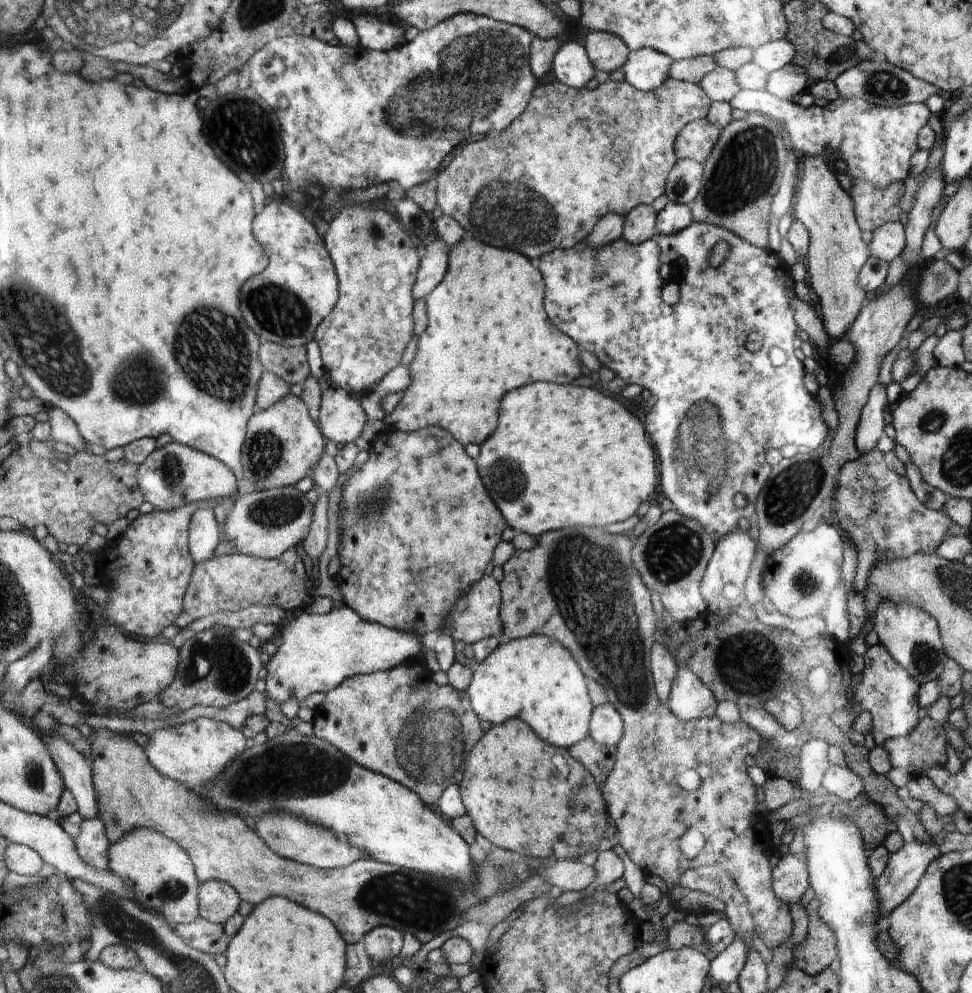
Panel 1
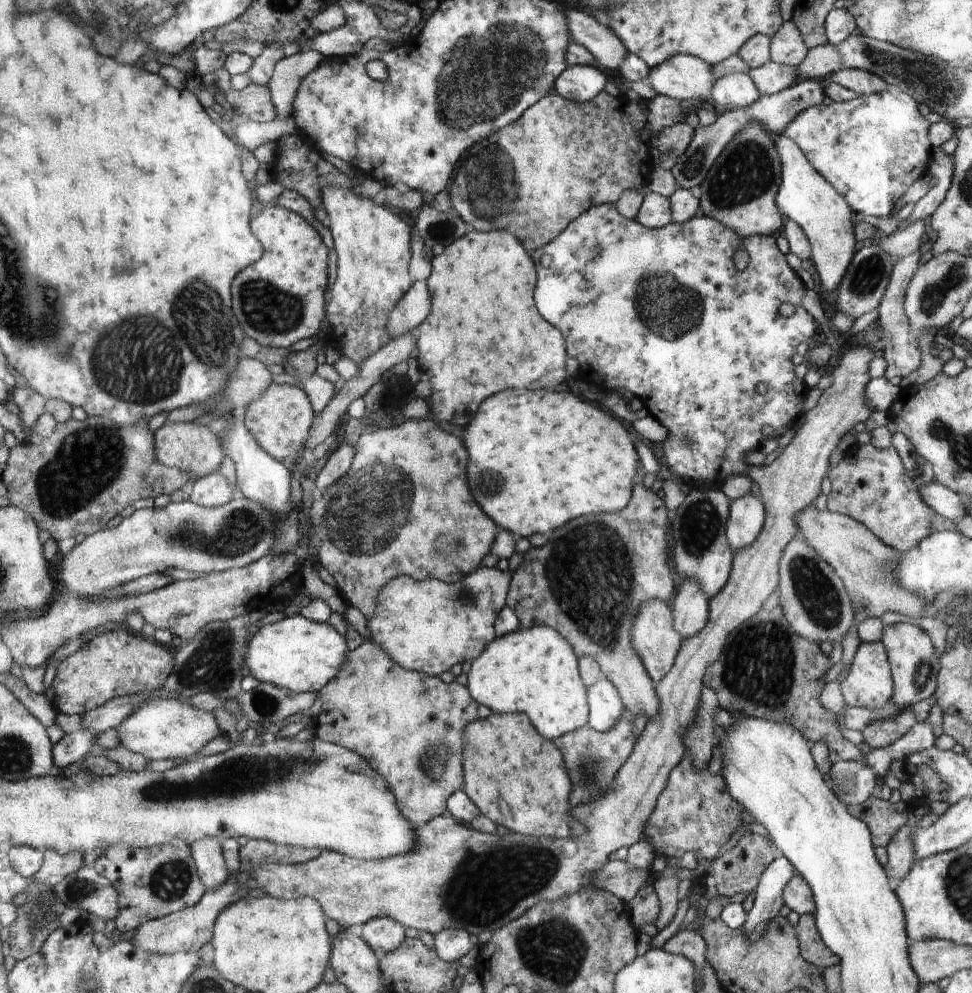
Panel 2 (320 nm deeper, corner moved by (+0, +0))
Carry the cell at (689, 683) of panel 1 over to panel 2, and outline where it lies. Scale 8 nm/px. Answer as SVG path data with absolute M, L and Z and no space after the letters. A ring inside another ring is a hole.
M693 580L678 581L675 596L670 601L673 627L682 640L700 632L709 617L709 599Z

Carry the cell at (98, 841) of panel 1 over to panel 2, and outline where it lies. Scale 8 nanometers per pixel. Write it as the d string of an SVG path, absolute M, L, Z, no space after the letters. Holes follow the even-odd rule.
M46 849L43 853L43 863L33 880L42 882L46 887L54 888L65 876L76 872L84 861L83 851L72 851L61 855Z

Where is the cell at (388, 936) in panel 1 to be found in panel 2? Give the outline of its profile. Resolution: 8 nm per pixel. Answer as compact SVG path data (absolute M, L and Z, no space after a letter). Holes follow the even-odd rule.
M376 917L362 925L361 937L374 950L386 953L396 950L405 942L406 927L393 918Z

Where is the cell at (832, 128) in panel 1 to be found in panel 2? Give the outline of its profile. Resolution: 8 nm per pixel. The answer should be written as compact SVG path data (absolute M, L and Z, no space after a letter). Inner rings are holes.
M893 87L880 94L858 95L848 102L834 101L830 106L825 106L823 103L820 103L812 108L808 107L795 117L795 119L785 128L782 135L786 135L796 142L800 147L800 150L806 155L808 162L817 170L818 174L821 174L838 191L838 194L842 195L842 198L846 200L853 212L860 212L860 214L866 214L866 216L876 216L876 218L880 218L881 216L890 217L894 207L904 198L907 190L911 187L911 184L928 172L931 161L930 142L928 138L930 123L920 114L917 106L918 102L910 97L909 94Z

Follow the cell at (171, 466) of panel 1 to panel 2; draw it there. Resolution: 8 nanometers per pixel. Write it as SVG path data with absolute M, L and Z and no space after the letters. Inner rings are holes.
M193 421L165 422L156 432L157 459L167 467L177 468L191 475L205 477L207 474L218 472L224 452L219 436L210 431L206 425L194 424Z

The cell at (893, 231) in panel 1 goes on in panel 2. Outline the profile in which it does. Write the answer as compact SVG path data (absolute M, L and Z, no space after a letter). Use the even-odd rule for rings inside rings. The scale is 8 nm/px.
M926 220L915 223L903 223L891 236L882 235L880 246L891 256L898 259L910 256L918 250L925 249Z

